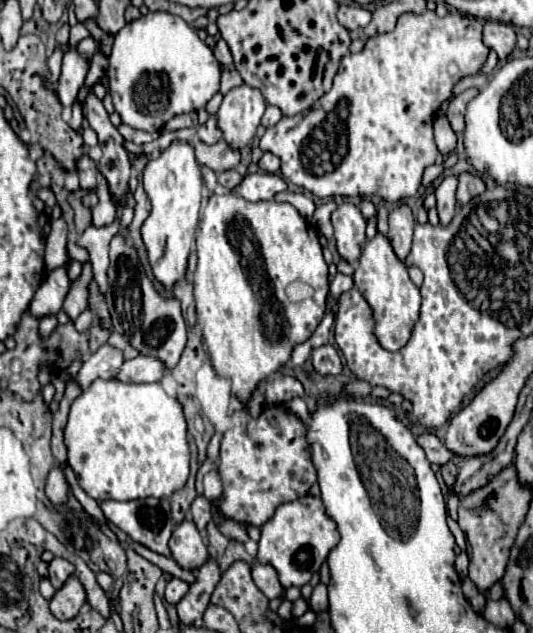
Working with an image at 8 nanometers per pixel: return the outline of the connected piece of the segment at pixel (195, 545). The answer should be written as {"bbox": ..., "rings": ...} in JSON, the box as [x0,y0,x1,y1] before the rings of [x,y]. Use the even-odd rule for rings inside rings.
{"bbox":[169,520,209,570],"rings":[[[183,520],[179,526],[175,526],[169,548],[171,556],[183,570],[199,570],[209,560],[207,546],[191,520]]]}

